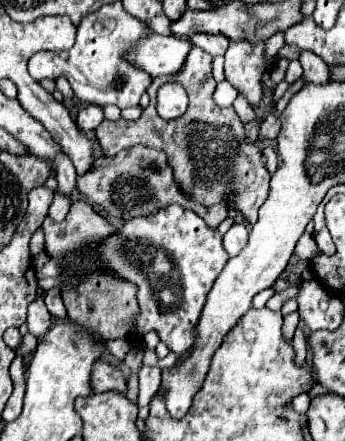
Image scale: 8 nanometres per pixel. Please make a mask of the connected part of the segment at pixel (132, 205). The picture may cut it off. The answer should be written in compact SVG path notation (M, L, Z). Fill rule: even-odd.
M135 145L131 149L119 151L113 157L97 159L95 171L91 171L91 175L85 175L83 179L77 179L77 187L89 199L89 203L93 203L97 209L103 209L109 217L117 217L117 223L139 215L149 215L153 211L159 211L159 207L167 207L171 203L179 203L203 217L211 229L217 229L229 211L227 201L203 207L201 203L195 203L187 195L183 195L173 179L173 169L167 165L167 155L145 145ZM151 163L157 163L157 169L151 169Z

